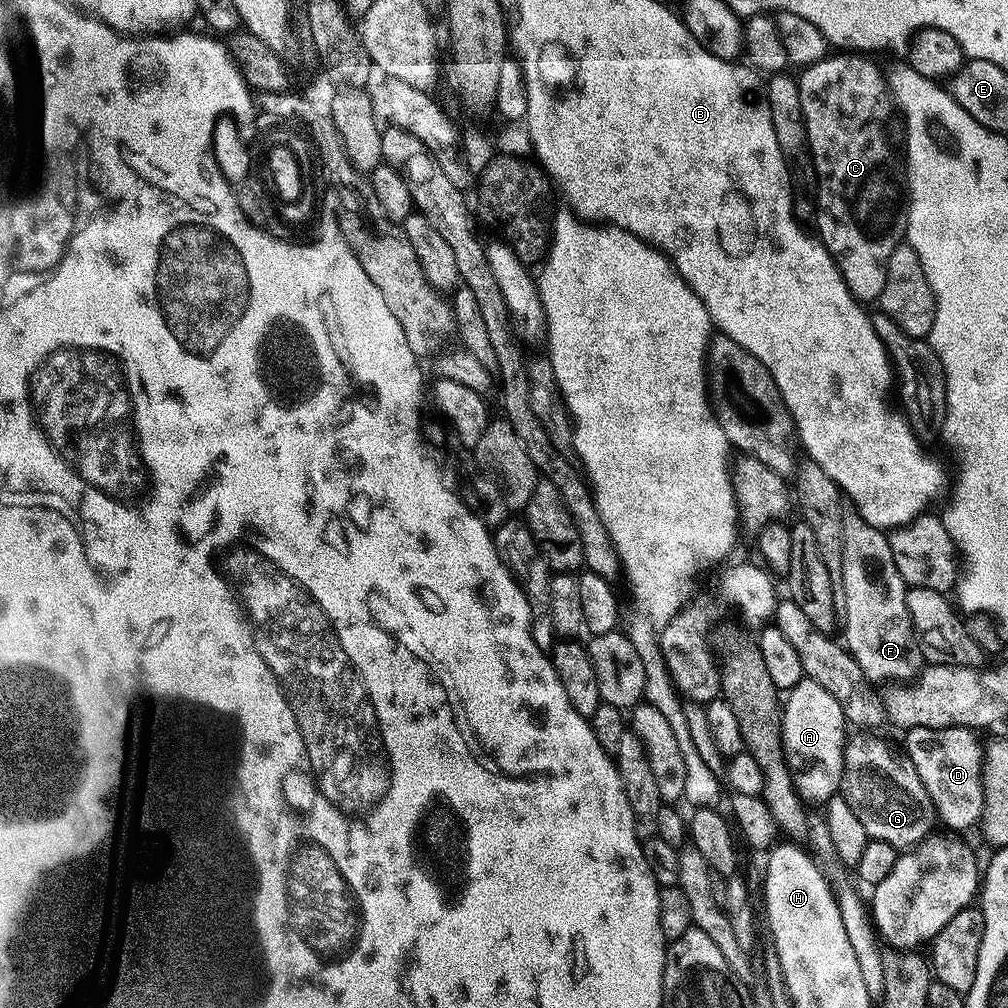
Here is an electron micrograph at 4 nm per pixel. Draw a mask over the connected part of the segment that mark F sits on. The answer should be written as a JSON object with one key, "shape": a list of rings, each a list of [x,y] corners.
{"shape":[[[852,514],[845,519],[844,522],[844,549],[842,550],[842,582],[839,587],[842,589],[842,632],[844,628],[844,636],[842,635],[842,643],[848,649],[850,655],[858,662],[858,666],[862,670],[865,680],[869,682],[877,682],[876,680],[888,680],[886,682],[908,682],[920,675],[925,667],[926,661],[920,642],[916,638],[916,629],[910,618],[910,610],[906,606],[906,598],[908,597],[909,587],[905,584],[902,574],[898,574],[898,566],[894,564],[894,554],[890,550],[890,542],[887,535],[881,529],[867,524],[863,517],[859,514]]]}

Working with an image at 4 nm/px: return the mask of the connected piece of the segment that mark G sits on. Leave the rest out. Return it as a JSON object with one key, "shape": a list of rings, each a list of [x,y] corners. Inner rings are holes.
{"shape":[[[864,730],[860,736],[849,735],[844,746],[844,773],[840,783],[839,795],[858,814],[858,822],[866,826],[866,834],[874,840],[890,842],[898,850],[907,850],[920,843],[933,831],[932,823],[937,823],[936,809],[932,807],[930,794],[926,794],[926,786],[922,786],[922,778],[918,778],[918,770],[914,770],[914,762],[899,747],[887,744],[882,737]]]}

